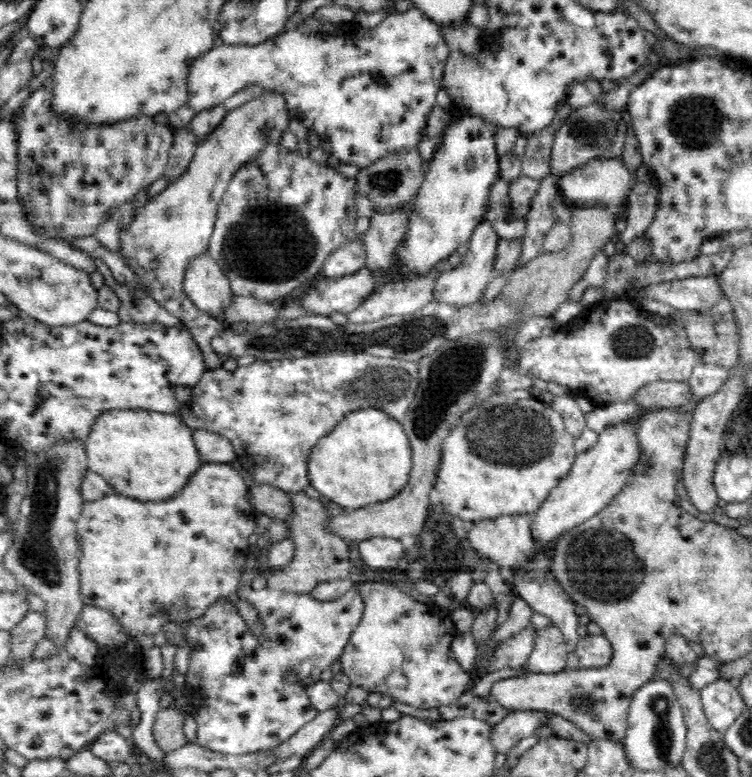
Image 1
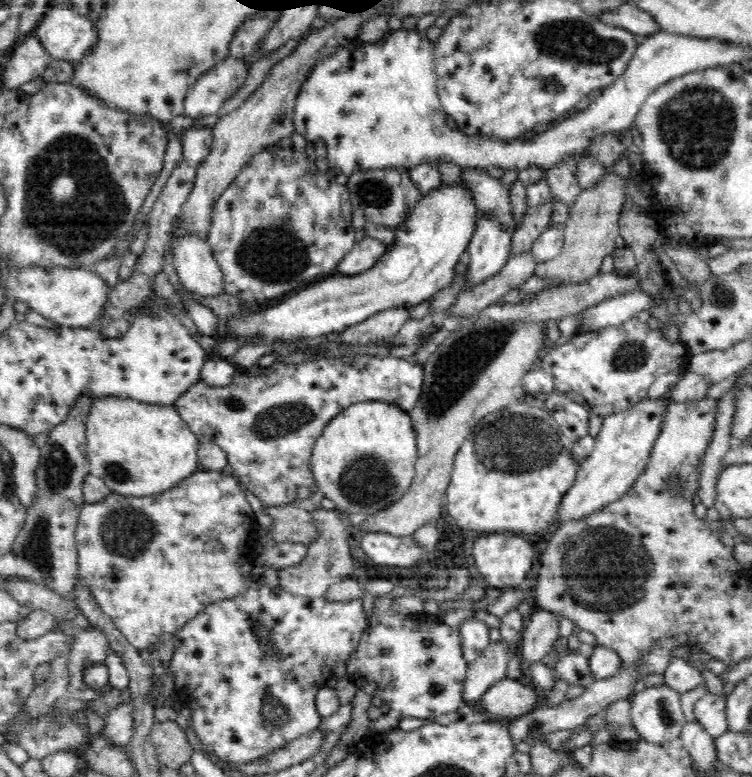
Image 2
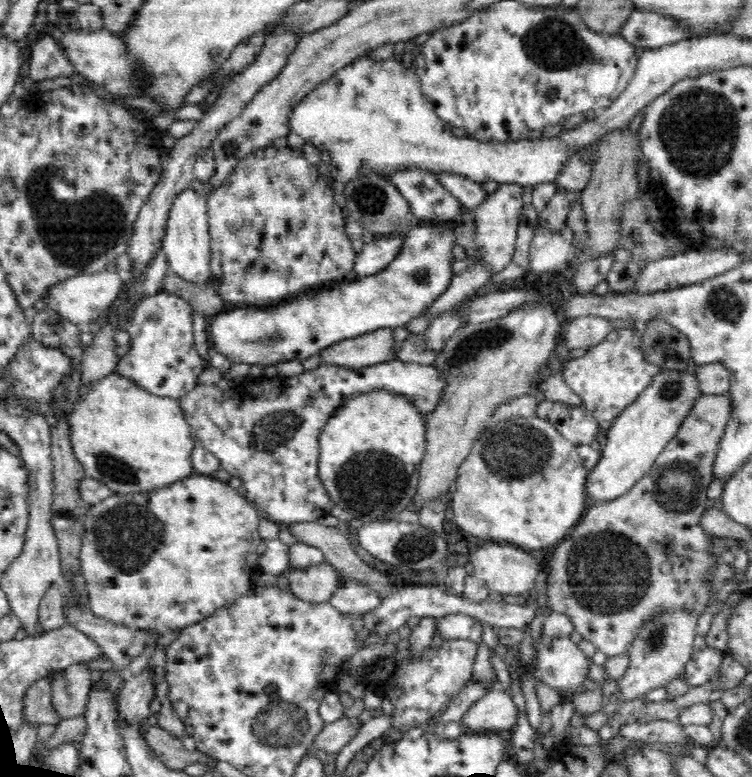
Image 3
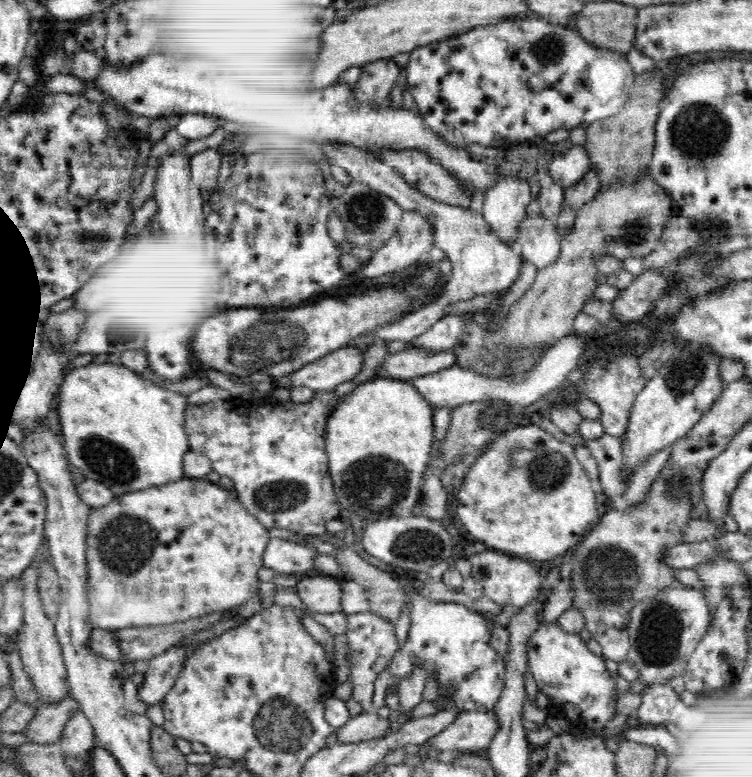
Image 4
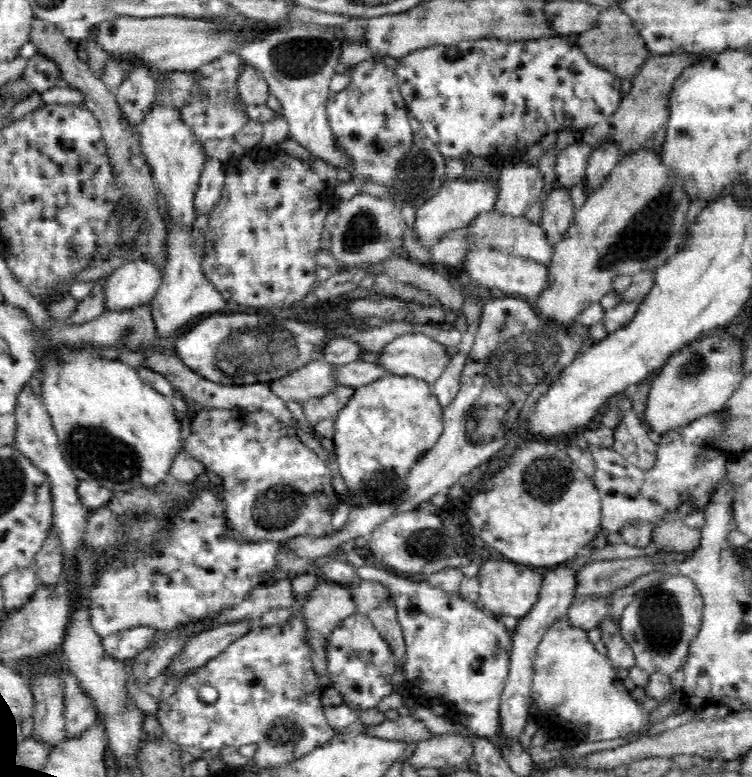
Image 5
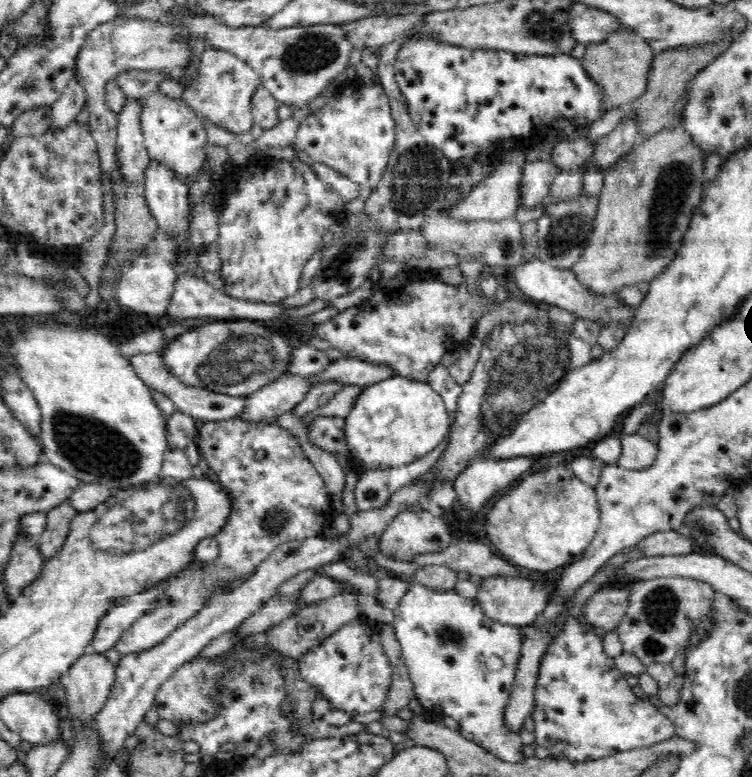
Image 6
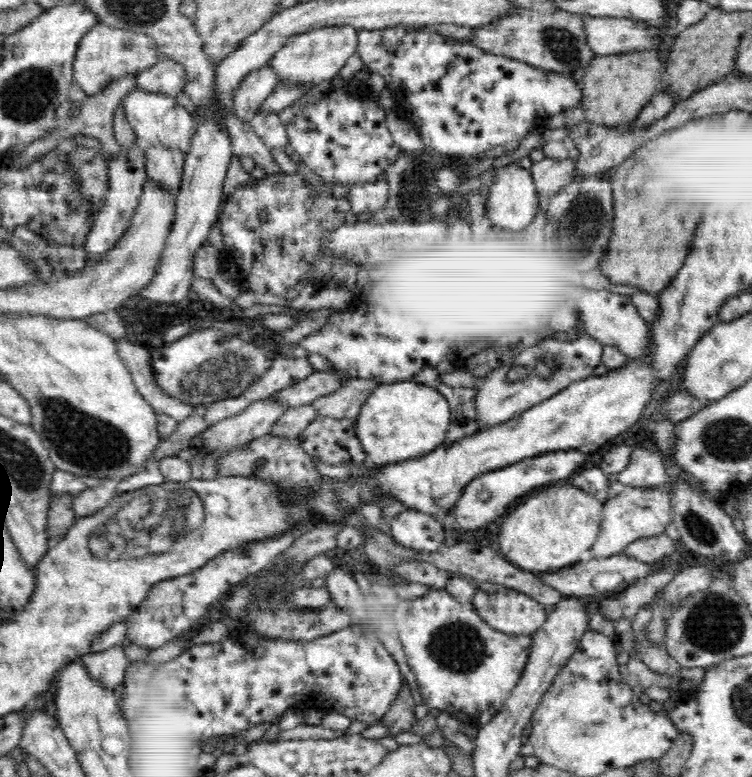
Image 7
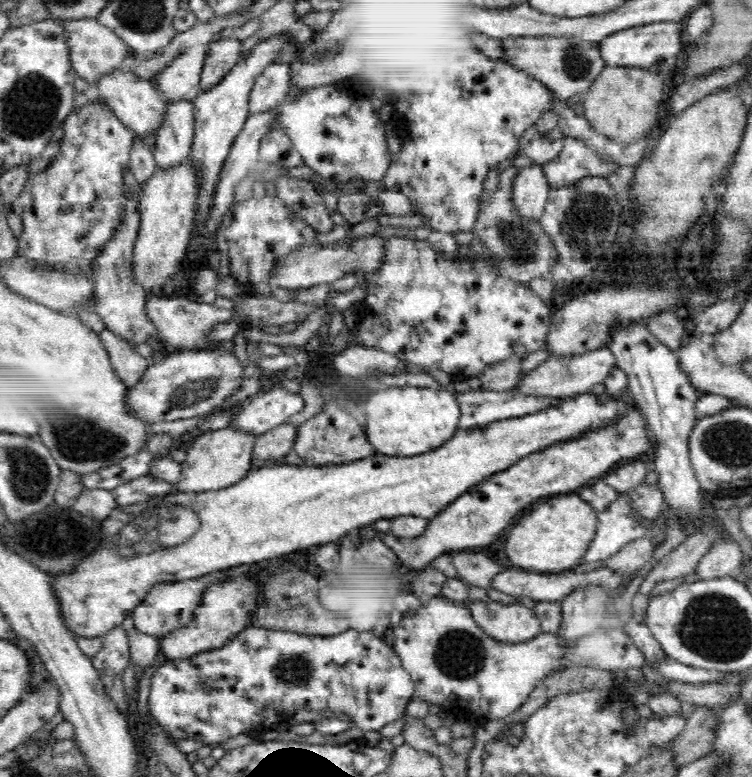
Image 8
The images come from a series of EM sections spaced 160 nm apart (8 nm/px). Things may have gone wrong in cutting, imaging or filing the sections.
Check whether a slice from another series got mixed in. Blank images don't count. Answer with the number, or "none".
none

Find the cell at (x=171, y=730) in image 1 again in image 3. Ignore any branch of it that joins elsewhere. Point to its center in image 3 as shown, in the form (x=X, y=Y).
(x=168, y=748)

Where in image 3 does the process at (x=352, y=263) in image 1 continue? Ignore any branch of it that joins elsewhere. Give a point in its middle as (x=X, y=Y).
(x=373, y=258)

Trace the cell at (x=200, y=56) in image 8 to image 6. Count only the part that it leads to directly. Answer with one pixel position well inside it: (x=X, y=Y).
(x=136, y=84)

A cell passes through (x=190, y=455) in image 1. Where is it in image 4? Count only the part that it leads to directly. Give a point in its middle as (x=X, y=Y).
(x=122, y=432)

